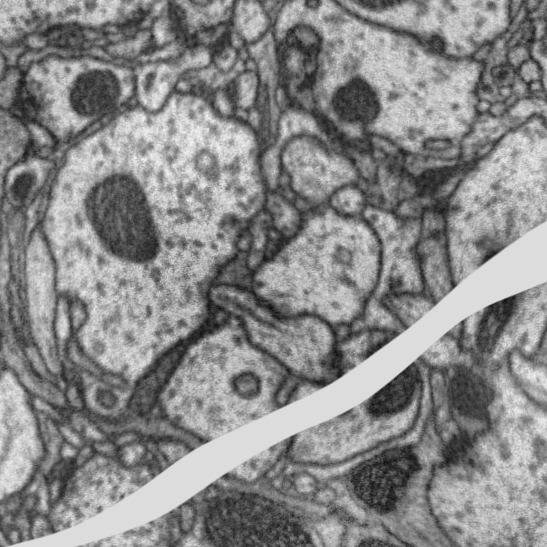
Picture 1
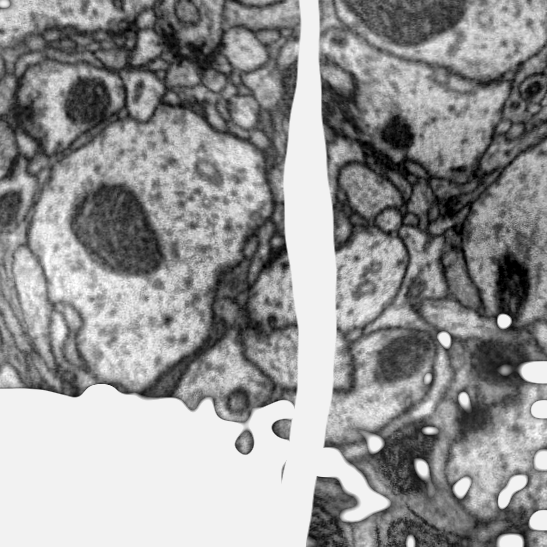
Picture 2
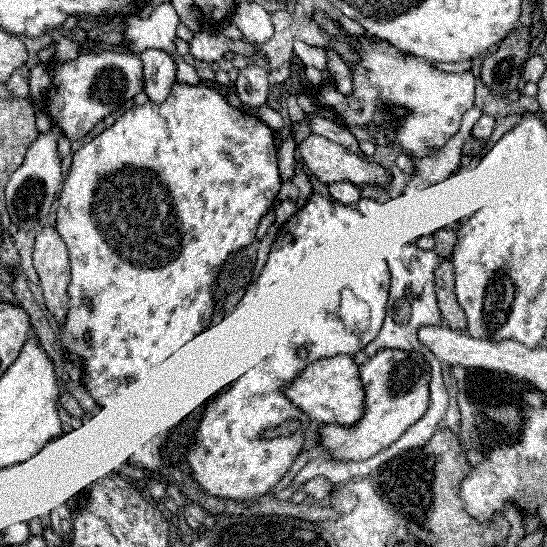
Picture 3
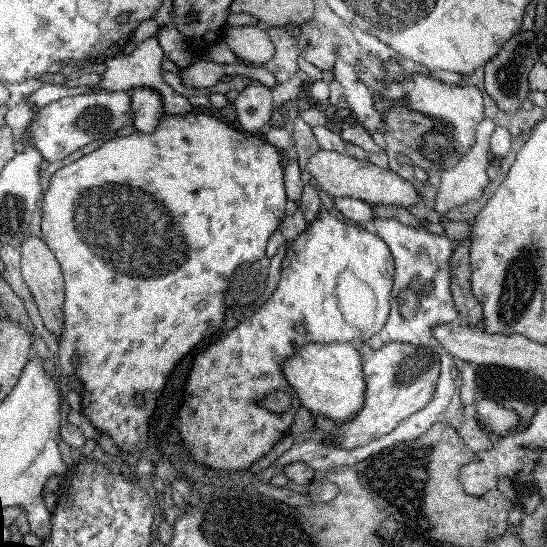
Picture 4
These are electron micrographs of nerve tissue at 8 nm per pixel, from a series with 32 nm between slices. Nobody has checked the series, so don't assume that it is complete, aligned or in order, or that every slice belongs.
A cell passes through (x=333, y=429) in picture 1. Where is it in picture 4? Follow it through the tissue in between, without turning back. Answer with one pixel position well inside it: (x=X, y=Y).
(x=401, y=379)

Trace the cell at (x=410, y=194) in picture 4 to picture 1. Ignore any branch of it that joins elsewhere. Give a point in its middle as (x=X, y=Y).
(x=316, y=174)

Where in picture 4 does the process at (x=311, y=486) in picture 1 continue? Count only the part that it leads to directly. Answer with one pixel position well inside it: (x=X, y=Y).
(x=302, y=476)

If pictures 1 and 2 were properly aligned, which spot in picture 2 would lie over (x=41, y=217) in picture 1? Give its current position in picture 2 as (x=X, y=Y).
(x=25, y=239)

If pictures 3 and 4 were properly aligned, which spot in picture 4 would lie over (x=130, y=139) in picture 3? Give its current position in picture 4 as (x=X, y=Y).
(x=115, y=164)

